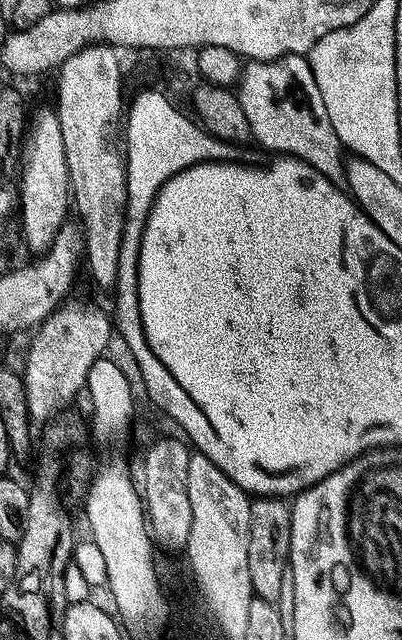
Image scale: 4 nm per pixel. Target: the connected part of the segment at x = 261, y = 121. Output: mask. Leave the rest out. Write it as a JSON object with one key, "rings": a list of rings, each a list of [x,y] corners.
{"rings":[[[307,55],[248,62],[242,68],[237,94],[249,121],[251,139],[259,142],[264,152],[275,151],[271,153],[305,161],[326,179],[344,178],[345,148],[333,129],[333,121],[329,121],[329,109],[325,109],[325,97],[321,97]]]}

